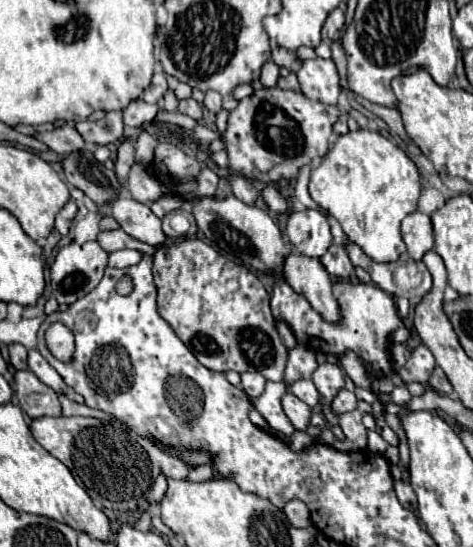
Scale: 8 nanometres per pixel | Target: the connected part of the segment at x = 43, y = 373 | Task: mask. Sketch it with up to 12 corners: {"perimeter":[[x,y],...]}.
{"perimeter":[[37,349],[29,351],[29,369],[55,393],[75,403],[83,397],[65,384]]}

